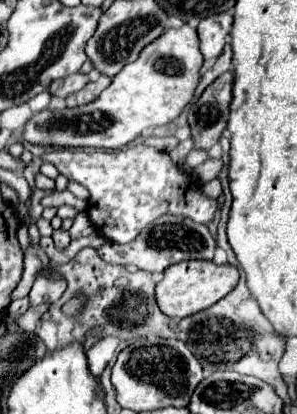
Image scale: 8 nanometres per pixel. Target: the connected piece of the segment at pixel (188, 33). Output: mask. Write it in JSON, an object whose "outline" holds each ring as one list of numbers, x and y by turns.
{"outline":[[183,23,177,29,165,29,155,41,141,51,139,59,125,65,119,75,113,77,111,85,97,97,93,103,75,107,75,109,57,109,57,111,39,111,31,117,25,129,25,139,37,145,55,145,55,147,99,147,99,149,121,149,133,139,137,139,145,129,159,127,175,121,181,111,191,103,193,93,201,79,203,55,199,51,199,37,193,27]]}

